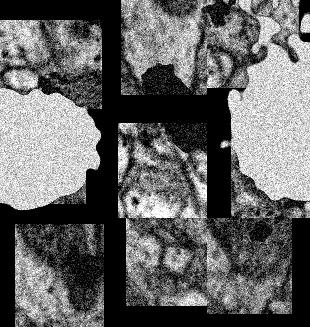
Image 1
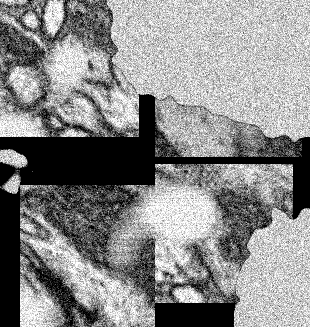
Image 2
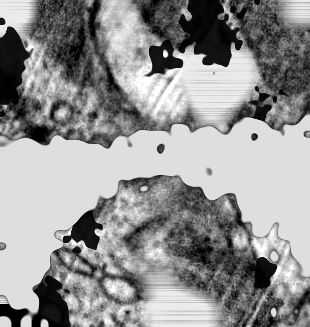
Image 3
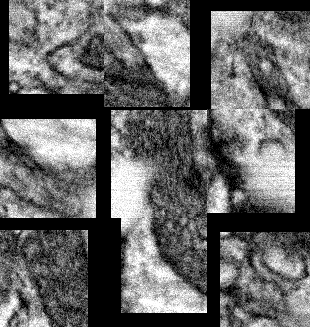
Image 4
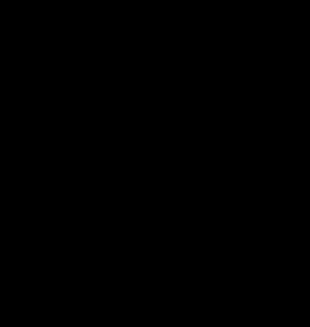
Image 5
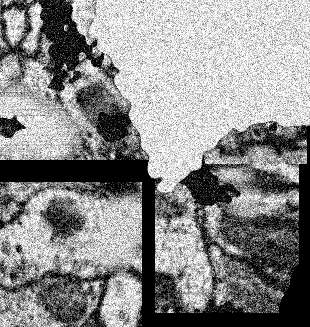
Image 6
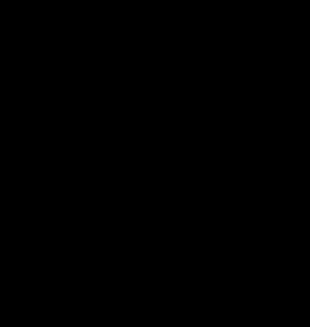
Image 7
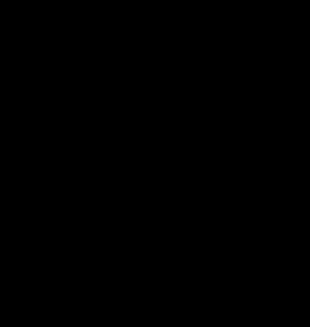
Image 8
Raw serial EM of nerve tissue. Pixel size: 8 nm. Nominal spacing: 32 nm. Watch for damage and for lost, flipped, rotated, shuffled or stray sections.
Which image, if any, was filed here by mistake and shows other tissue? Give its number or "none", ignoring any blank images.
6

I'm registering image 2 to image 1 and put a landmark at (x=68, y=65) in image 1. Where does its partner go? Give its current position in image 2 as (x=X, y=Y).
(x=227, y=288)

